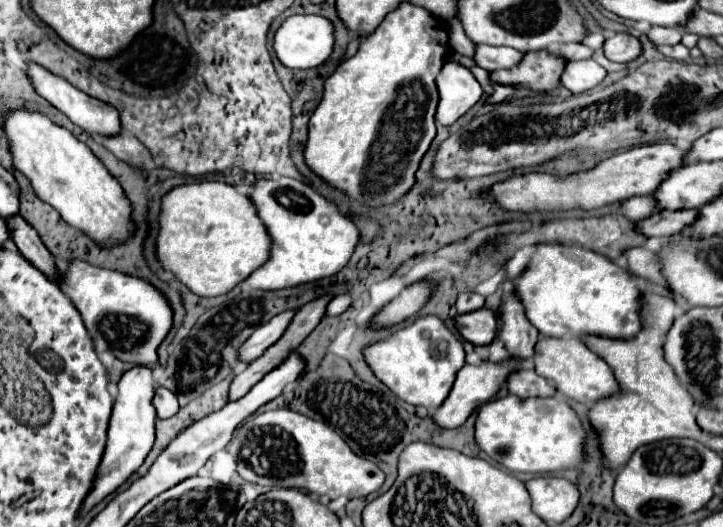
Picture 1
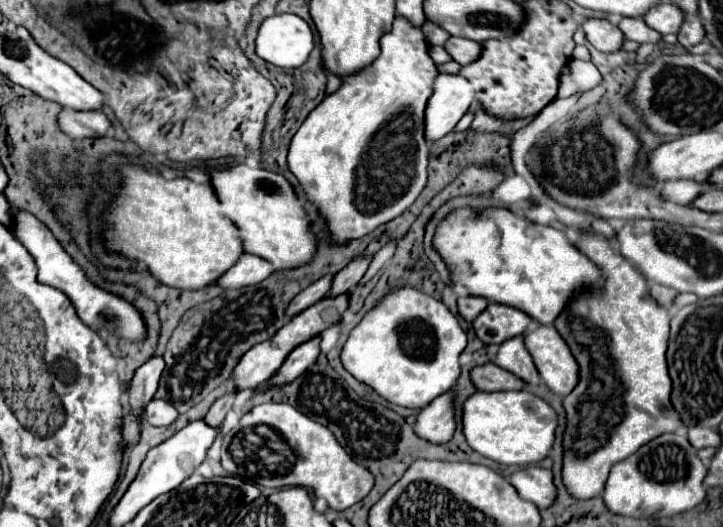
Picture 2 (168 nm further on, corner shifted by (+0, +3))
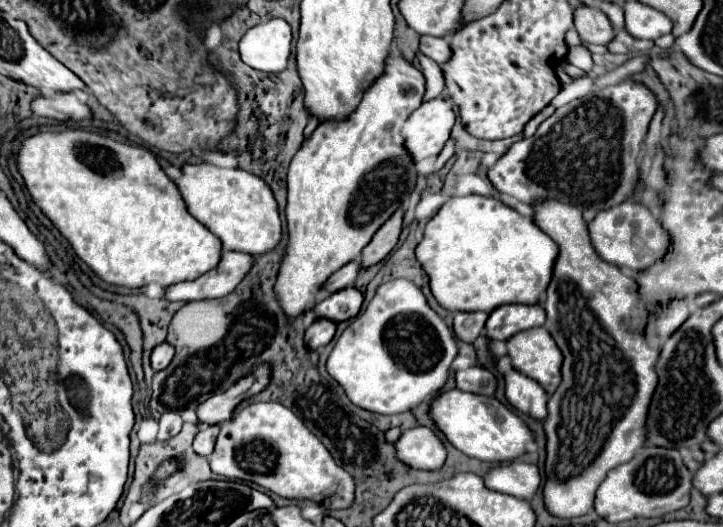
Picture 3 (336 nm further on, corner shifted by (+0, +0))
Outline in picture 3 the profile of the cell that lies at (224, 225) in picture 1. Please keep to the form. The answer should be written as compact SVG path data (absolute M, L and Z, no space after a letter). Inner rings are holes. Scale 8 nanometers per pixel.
M65 128L61 132L37 132L37 134L23 140L23 144L17 152L17 170L25 180L25 188L31 194L31 200L53 222L53 226L69 240L75 254L107 284L123 286L123 288L141 288L149 282L157 282L161 286L171 286L171 284L177 284L177 282L195 280L197 276L201 276L201 274L209 272L213 266L217 266L217 262L221 258L221 240L217 236L213 236L207 228L203 228L203 224L197 222L187 212L185 202L183 202L177 186L173 184L173 180L169 176L165 176L165 172L157 164L155 156L145 146L131 144L131 142L125 142L125 140L115 140L107 134L99 134L99 132L91 132L91 130L83 130L83 128Z

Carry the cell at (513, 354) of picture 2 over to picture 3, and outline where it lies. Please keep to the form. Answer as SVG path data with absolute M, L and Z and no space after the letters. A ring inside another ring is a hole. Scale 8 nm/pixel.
M509 370L505 374L505 396L509 404L535 420L547 418L547 394L545 390L517 370Z

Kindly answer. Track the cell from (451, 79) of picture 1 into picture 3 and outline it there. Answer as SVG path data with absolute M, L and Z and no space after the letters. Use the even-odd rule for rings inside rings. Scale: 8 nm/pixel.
M443 98L429 100L421 104L405 122L405 150L413 154L413 162L421 162L423 158L437 156L445 142L449 140L449 132L455 124L455 114L449 102Z

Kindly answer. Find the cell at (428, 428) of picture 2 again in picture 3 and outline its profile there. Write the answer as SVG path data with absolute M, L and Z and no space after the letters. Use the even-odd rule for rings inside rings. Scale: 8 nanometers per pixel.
M411 428L401 434L395 442L395 458L409 468L417 470L439 470L445 464L445 448L433 428Z

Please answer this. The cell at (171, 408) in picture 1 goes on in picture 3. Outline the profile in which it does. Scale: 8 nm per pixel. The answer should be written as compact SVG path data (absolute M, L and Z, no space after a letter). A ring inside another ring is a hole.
M165 412L161 416L161 420L159 420L159 436L157 436L157 440L163 442L163 440L173 438L181 430L181 426L183 426L183 420L179 418L179 414Z

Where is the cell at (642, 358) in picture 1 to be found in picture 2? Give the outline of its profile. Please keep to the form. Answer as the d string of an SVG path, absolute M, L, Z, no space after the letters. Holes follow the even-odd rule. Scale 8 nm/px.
M595 231L583 233L583 239L577 247L587 257L593 257L593 261L597 261L597 265L603 269L605 289L589 291L585 297L575 297L553 325L559 329L561 337L567 341L571 353L579 363L579 383L563 401L567 411L567 429L563 437L563 481L573 497L591 499L605 489L609 471L617 461L623 461L641 445L653 441L663 433L673 433L683 425L681 417L677 417L673 409L673 403L669 401L671 377L665 359L671 319L669 309L651 297L643 275L625 257L611 249L611 243L607 239Z

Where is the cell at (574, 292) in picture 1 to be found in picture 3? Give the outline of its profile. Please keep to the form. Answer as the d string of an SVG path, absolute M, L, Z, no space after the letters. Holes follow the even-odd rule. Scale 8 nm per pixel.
M453 196L427 222L415 258L429 276L441 308L449 312L493 312L501 304L543 304L557 244L529 218L491 196Z

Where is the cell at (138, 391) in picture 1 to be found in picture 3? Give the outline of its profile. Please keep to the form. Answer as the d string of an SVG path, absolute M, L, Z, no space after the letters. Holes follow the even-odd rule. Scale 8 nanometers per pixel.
M163 342L163 344L155 346L153 354L151 354L151 366L153 366L153 370L159 372L159 370L167 368L169 362L173 360L173 356L175 356L175 348L169 342Z

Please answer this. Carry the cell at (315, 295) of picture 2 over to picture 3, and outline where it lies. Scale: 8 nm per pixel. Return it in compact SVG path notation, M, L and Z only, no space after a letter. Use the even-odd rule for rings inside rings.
M349 262L349 264L345 264L341 270L337 270L337 272L325 282L323 292L325 292L325 294L333 294L333 292L337 292L337 290L349 286L349 284L357 278L359 272L361 272L361 264L359 264L359 262Z

